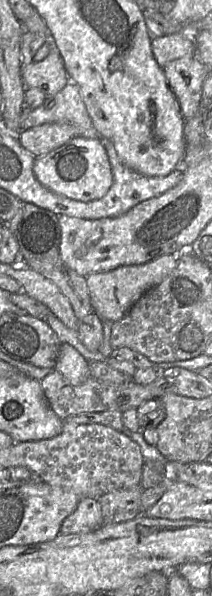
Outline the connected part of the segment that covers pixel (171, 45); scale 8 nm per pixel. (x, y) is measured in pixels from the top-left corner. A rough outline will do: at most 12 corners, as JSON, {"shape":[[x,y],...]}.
{"shape":[[184,32],[152,38],[163,67],[195,55],[194,35]]}

